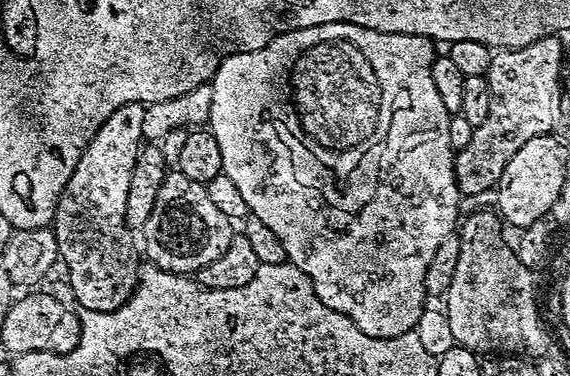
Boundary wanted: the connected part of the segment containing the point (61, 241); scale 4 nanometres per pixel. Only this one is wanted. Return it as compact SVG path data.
M127 102L122 104L122 108L118 108L114 112L110 112L110 116L106 116L106 120L98 128L98 132L94 132L94 136L89 140L88 147L82 152L82 156L78 160L78 164L72 169L70 180L62 188L62 192L56 201L56 211L50 216L50 229L56 238L56 253L59 261L64 262L64 266L68 269L68 286L72 289L72 294L76 297L77 307L80 310L93 310L94 312L114 312L118 308L122 308L122 304L126 304L126 300L130 300L130 296L136 287L136 279L138 277L138 261L136 262L136 250L138 254L138 242L134 237L133 231L126 224L126 195L130 193L130 175L134 172L134 164L136 157L140 151L142 143L145 141L142 132L142 120L144 119L145 107L138 102Z

